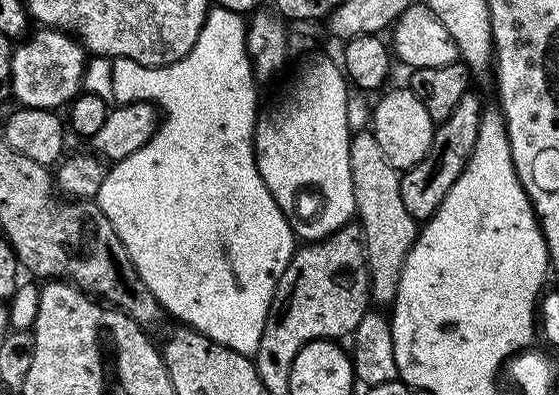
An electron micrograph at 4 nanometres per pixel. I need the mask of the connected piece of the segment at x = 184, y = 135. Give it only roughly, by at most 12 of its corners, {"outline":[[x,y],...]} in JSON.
{"outline":[[207,19],[113,58],[160,124],[96,203],[167,314],[260,347],[296,252],[259,82]]}

